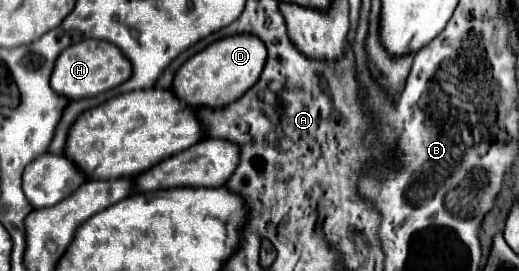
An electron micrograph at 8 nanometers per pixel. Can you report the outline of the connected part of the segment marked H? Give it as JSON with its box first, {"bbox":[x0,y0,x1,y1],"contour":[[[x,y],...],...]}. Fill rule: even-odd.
{"bbox":[51,40,131,100],"contour":[[[81,40],[67,50],[61,52],[61,56],[55,62],[55,70],[51,76],[51,86],[57,94],[63,94],[71,100],[97,96],[99,92],[111,90],[121,86],[131,78],[131,62],[127,56],[111,42],[105,40]]]}

